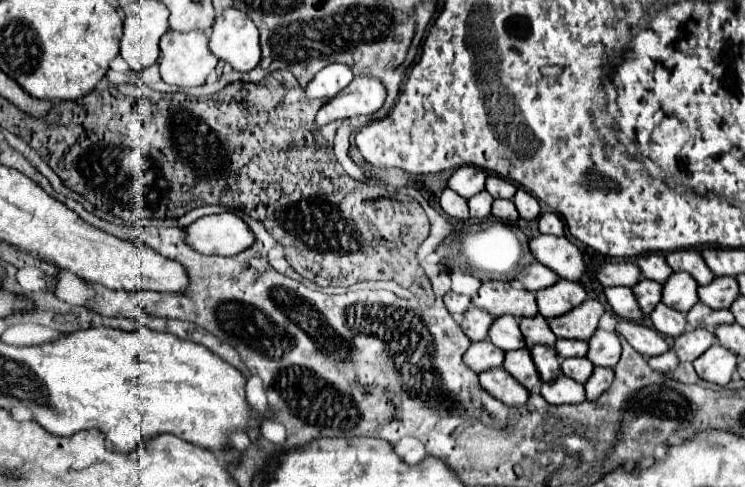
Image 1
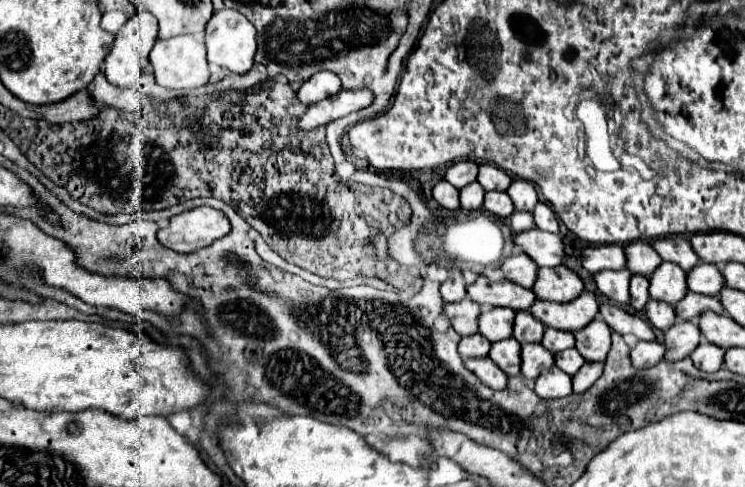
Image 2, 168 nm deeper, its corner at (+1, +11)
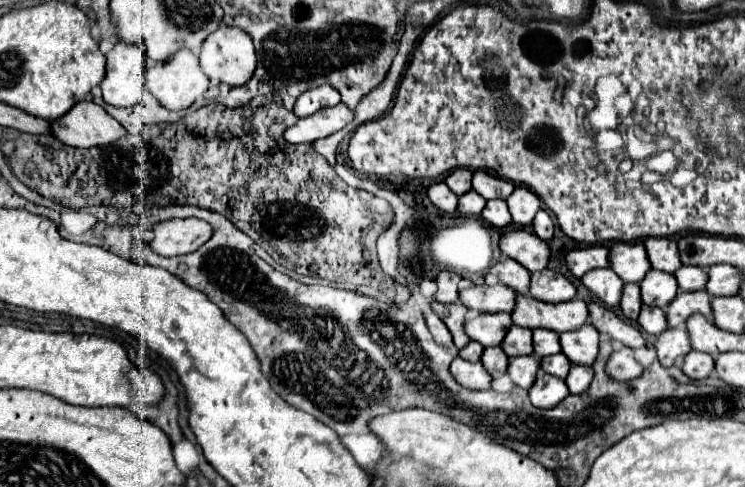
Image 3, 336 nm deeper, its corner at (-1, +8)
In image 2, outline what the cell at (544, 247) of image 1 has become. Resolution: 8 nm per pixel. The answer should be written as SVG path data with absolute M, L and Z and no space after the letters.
M538 228L514 234L514 244L530 256L540 268L542 266L558 266L564 258L564 244L558 234L548 234Z

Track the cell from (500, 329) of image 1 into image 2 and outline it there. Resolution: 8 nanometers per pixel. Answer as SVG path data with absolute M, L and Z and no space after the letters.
M490 308L488 312L482 312L478 318L478 332L486 336L490 342L506 340L510 338L512 326L514 326L514 310L510 308Z

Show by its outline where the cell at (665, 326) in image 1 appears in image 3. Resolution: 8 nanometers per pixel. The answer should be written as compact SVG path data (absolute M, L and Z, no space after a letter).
M642 305L638 323L644 331L652 333L652 335L660 335L662 331L666 331L668 323L666 323L666 315L660 307L650 307L650 305Z

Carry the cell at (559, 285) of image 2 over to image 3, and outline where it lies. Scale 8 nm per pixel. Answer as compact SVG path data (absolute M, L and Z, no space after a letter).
M542 269L532 273L530 295L544 303L564 303L574 299L576 287L564 275L550 269Z

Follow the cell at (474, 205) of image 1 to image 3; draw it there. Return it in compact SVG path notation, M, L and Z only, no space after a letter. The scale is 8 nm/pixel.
M468 191L458 197L458 211L468 217L478 217L480 211L484 209L484 205L486 205L484 197L478 195L476 191Z

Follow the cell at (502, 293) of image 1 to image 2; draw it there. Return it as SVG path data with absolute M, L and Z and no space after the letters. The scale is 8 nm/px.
M478 276L478 280L470 286L466 286L466 292L470 296L470 300L474 300L476 304L490 304L490 306L506 306L512 310L518 310L518 306L532 306L536 296L532 290L522 288L510 280L502 280L502 282L490 282L484 276Z

